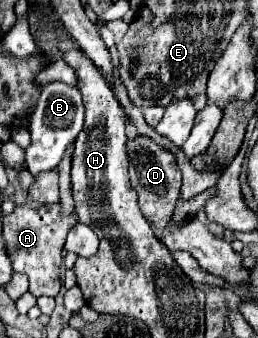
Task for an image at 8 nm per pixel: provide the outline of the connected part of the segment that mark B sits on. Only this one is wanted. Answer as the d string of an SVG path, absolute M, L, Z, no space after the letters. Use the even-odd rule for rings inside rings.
M51 81L43 85L29 125L31 145L25 149L25 169L31 175L37 175L41 171L51 171L59 165L67 145L75 141L75 137L83 127L83 117L85 117L83 113L85 113L85 107L77 87L71 87L61 81Z

